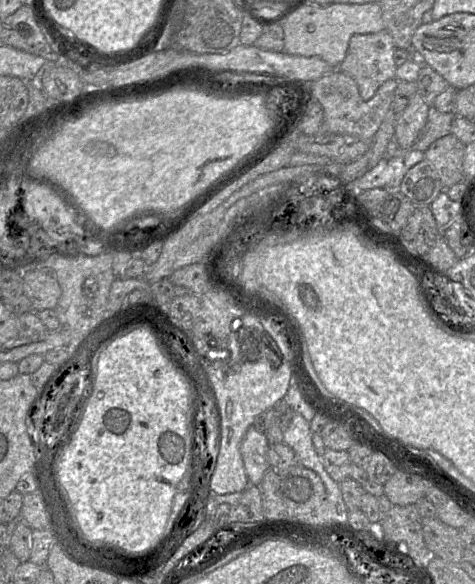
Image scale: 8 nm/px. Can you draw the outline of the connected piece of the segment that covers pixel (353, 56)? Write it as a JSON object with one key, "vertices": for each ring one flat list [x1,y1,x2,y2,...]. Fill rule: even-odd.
{"vertices":[[386,31,354,35,348,45,345,59,338,69,356,82,360,96,364,101,368,101,386,81,395,78,397,69,394,62,395,50,396,46,393,38]]}

